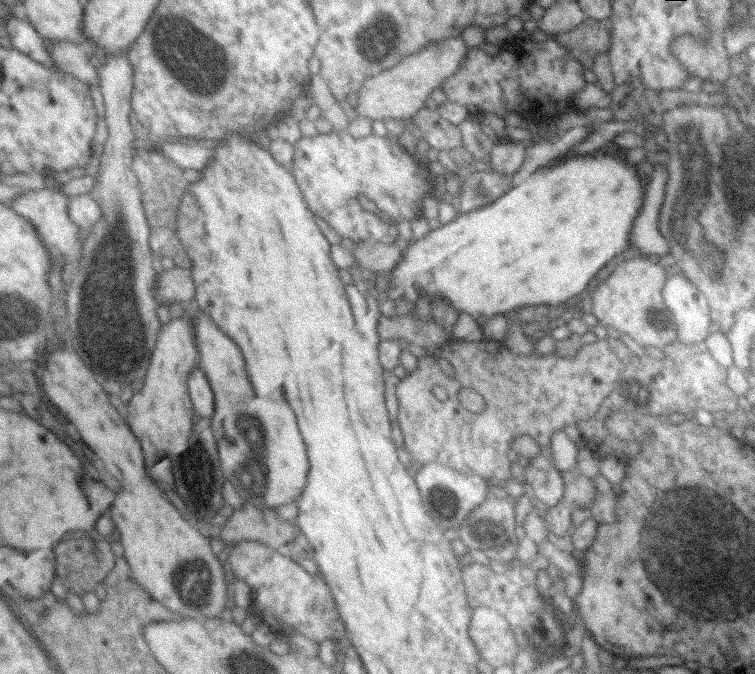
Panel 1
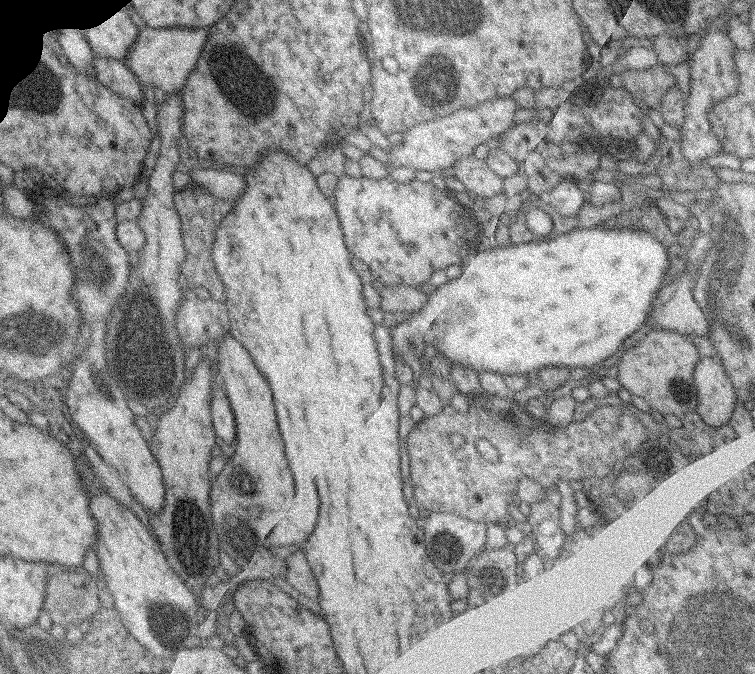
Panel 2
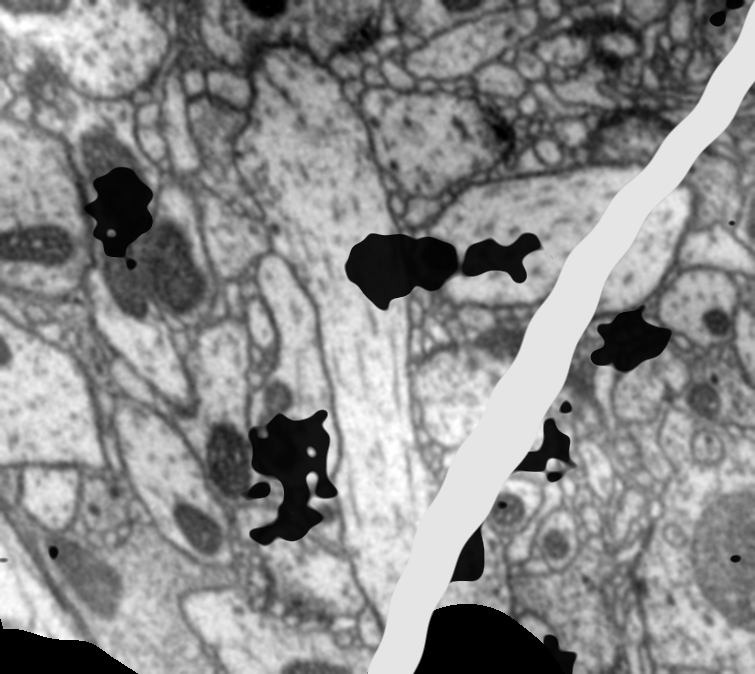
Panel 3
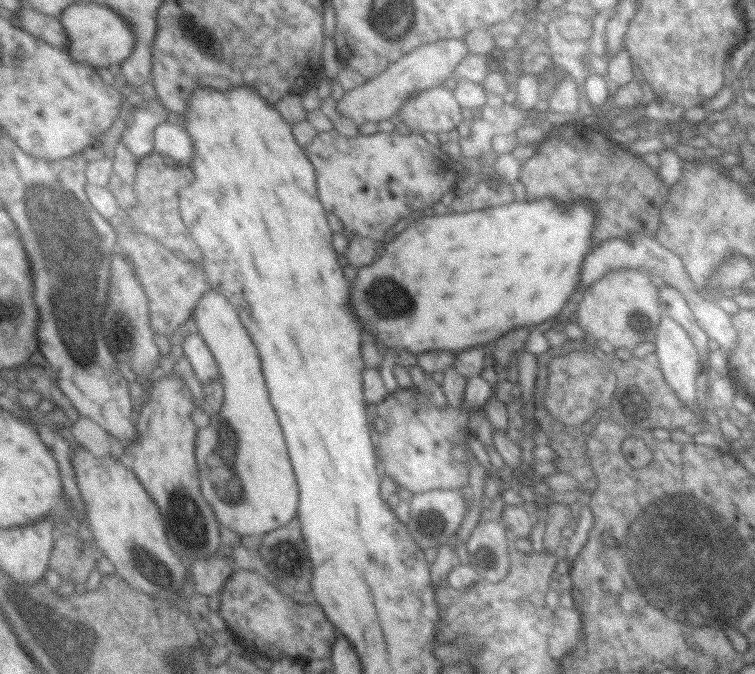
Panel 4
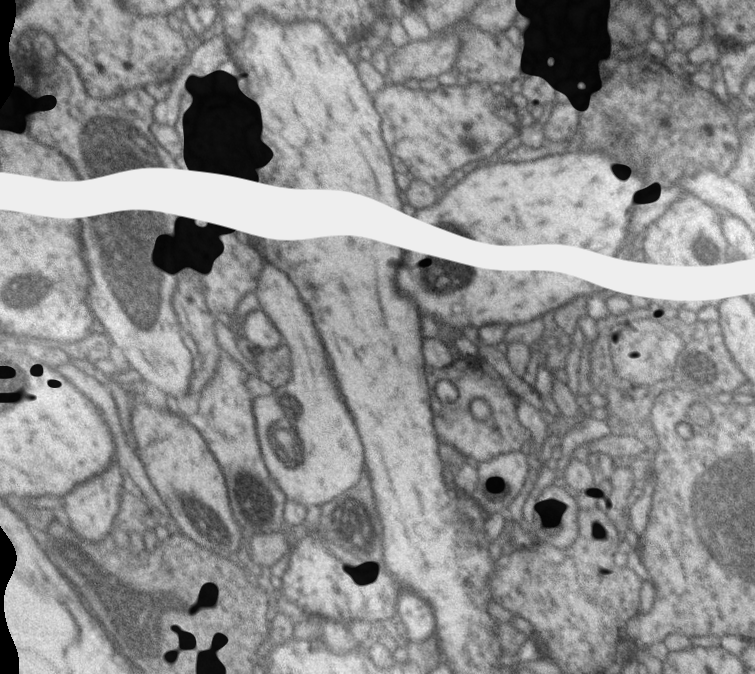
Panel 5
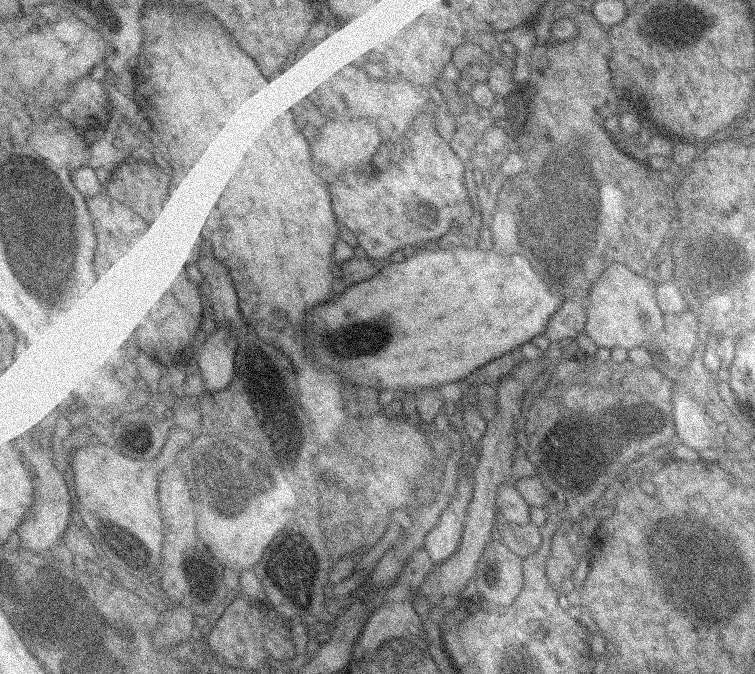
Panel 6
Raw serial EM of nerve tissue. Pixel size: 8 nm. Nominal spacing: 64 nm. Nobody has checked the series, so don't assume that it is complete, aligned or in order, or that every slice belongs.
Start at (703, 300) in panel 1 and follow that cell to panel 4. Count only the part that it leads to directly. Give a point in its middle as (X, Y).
(681, 363)

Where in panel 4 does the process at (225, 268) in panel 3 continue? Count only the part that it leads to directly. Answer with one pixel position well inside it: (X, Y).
(174, 288)

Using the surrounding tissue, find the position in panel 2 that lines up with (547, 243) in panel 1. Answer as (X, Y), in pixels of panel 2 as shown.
(576, 300)

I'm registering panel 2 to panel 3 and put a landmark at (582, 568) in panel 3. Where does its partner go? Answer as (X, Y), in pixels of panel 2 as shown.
(552, 659)

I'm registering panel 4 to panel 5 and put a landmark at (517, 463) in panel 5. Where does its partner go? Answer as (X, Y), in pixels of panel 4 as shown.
(452, 501)

